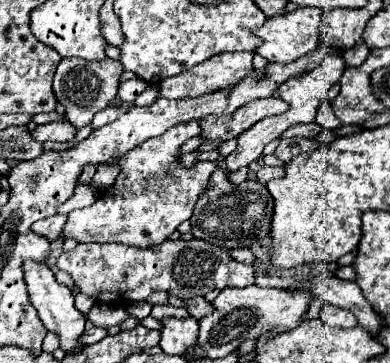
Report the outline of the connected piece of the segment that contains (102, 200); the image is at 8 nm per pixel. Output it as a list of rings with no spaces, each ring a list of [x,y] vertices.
[[[192,121],[186,125],[176,125],[176,127],[168,129],[164,135],[148,139],[148,141],[140,143],[140,147],[128,151],[128,155],[124,155],[124,159],[120,159],[120,163],[118,163],[122,167],[122,173],[116,177],[114,185],[108,191],[104,191],[104,195],[100,195],[94,201],[94,205],[76,209],[68,215],[68,221],[64,225],[64,239],[76,239],[78,243],[94,243],[94,241],[96,243],[122,243],[122,245],[134,245],[140,249],[154,247],[154,245],[166,241],[180,223],[190,219],[200,193],[204,191],[204,187],[208,187],[208,179],[210,179],[212,171],[216,169],[216,163],[212,163],[212,161],[196,163],[192,169],[184,169],[178,165],[176,151],[180,149],[182,143],[186,143],[188,139],[192,139],[196,135],[200,135],[200,123]]]

